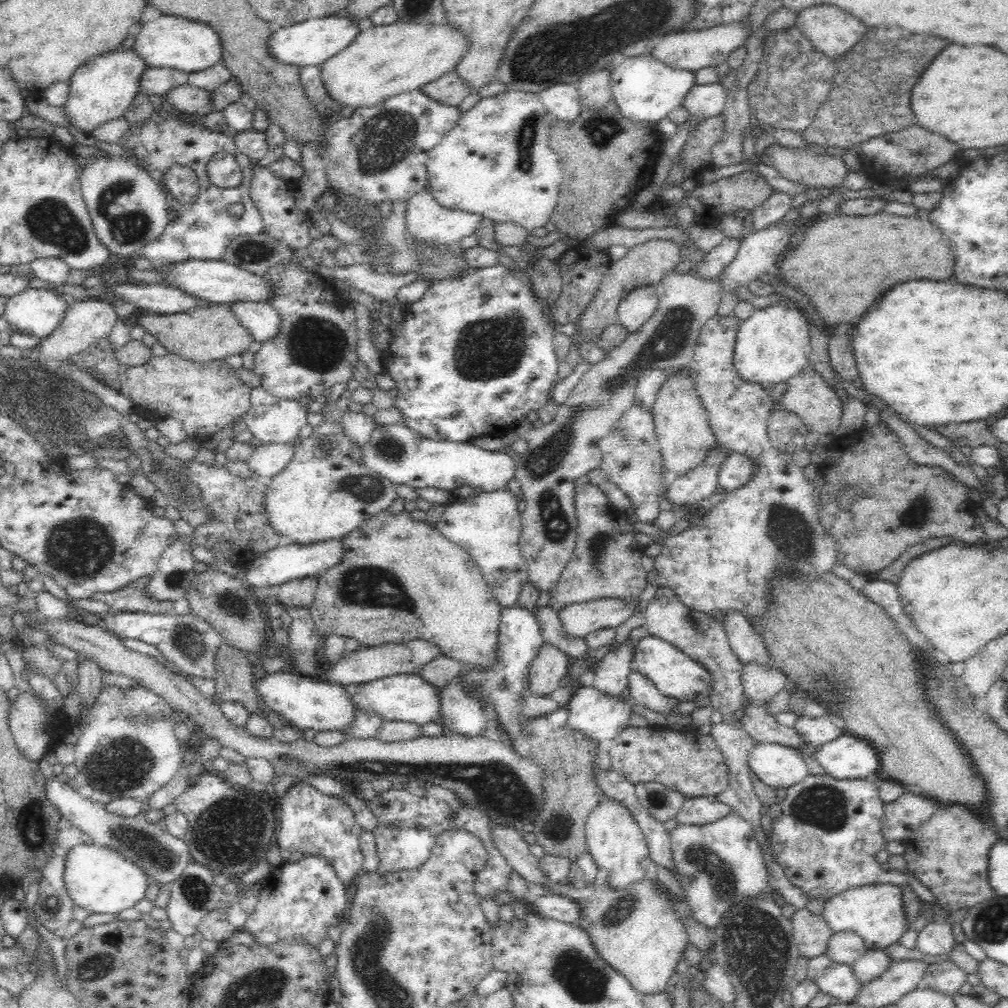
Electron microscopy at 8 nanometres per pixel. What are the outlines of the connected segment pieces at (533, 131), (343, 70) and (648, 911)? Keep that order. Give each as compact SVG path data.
M518 90L518 92L501 92L493 96L481 98L472 108L461 114L458 122L430 150L428 160L426 161L427 182L430 185L428 192L434 197L436 203L440 204L440 207L482 215L482 218L490 219L495 223L511 222L524 228L527 234L532 234L536 228L545 227L553 219L553 212L557 207L559 193L562 190L562 182L564 180L559 156L549 145L551 124L552 117L535 93L520 92Z
M394 21L389 25L372 25L367 30L360 31L354 41L335 56L325 60L320 65L320 80L322 87L330 99L344 107L371 107L383 103L390 97L401 95L436 80L439 76L453 70L458 64L458 58L467 52L469 43L450 23L412 23Z
M498 823L492 824L491 829L495 847L522 879L527 883L540 885L548 895L566 896L579 905L580 921L574 926L579 926L587 932L591 943L597 945L594 950L598 953L598 957L602 957L614 971L624 976L624 979L643 996L662 994L676 970L680 956L689 944L689 937L669 901L659 892L654 879L640 880L625 891L611 890L608 883L598 888L590 885L576 889L566 882L552 882L540 869L539 859L528 851L528 844L526 840L524 841L523 834Z

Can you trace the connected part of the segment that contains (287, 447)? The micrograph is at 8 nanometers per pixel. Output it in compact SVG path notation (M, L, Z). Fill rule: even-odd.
M263 444L253 450L247 462L254 475L272 478L287 468L296 454L297 444Z

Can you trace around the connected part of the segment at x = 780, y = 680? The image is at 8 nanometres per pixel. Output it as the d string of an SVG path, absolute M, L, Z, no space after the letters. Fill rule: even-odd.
M758 664L743 666L743 694L752 701L765 706L774 698L774 695L789 685L784 673L772 668L763 668Z

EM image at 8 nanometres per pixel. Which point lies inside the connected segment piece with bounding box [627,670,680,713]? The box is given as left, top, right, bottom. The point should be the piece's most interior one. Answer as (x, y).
(641, 690)

